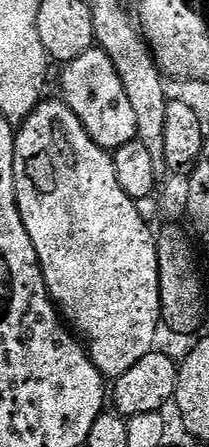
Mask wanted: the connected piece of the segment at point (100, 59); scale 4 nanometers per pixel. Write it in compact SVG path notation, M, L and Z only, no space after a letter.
M93 47L85 51L77 59L64 64L63 93L61 99L81 119L85 131L95 140L102 149L114 151L125 143L136 140L137 120L132 104L125 95L124 84L113 65L112 59L106 51Z

